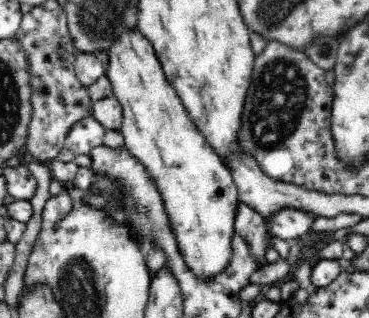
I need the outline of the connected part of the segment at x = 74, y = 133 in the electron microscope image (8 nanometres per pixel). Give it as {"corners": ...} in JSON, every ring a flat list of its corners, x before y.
{"corners":[[91,114,83,117,69,130,64,147,73,155,88,155,93,148,103,145,106,128]]}

